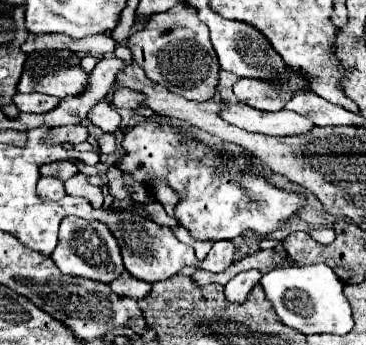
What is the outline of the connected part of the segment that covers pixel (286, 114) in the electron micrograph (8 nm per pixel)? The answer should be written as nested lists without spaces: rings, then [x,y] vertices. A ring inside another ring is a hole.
[[[227,103],[219,115],[249,133],[263,133],[263,135],[301,135],[305,131],[313,129],[313,123],[293,111],[277,111],[277,113],[265,113],[257,111],[243,103]]]

